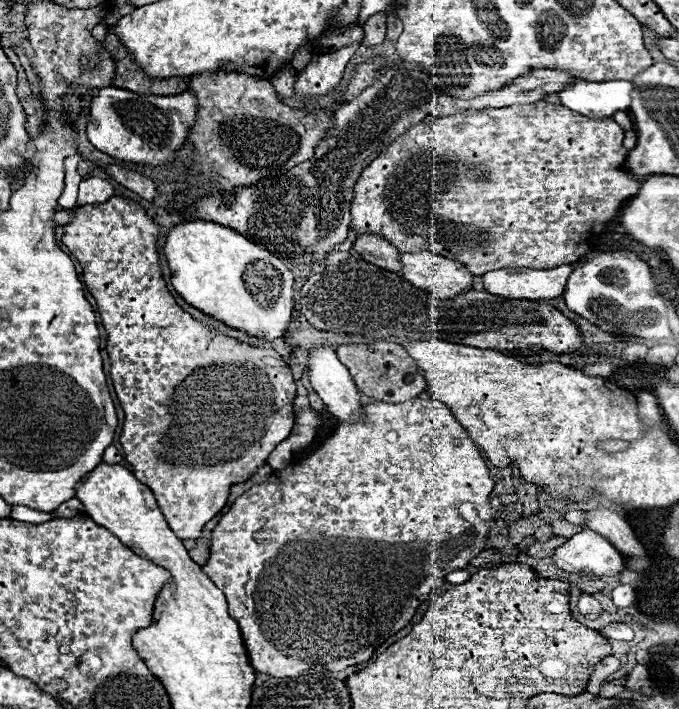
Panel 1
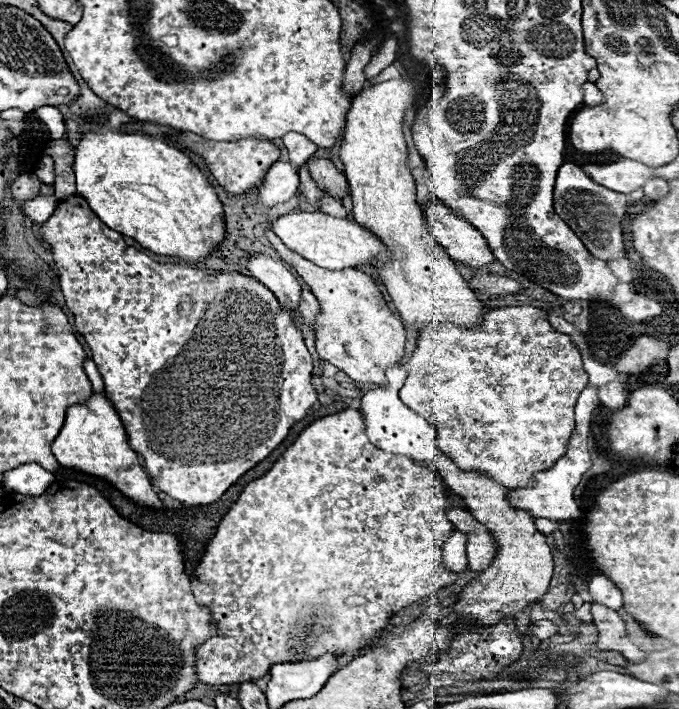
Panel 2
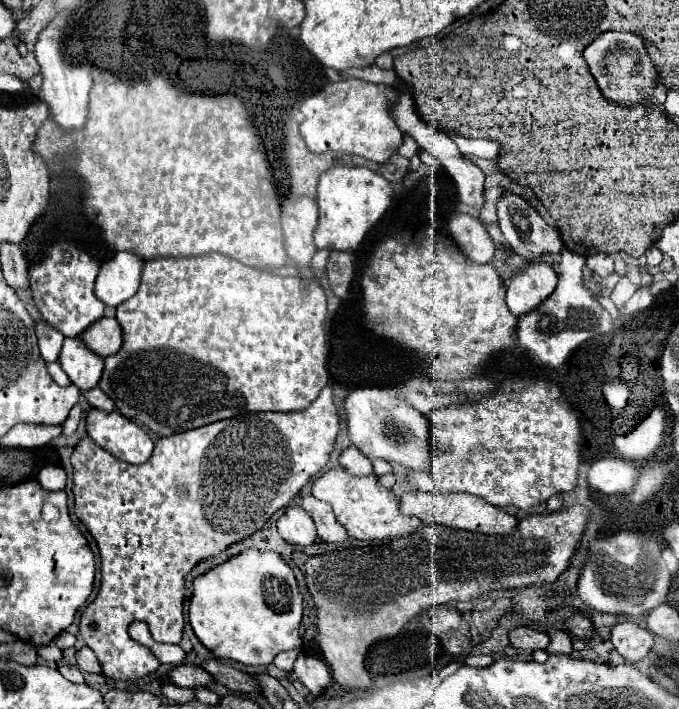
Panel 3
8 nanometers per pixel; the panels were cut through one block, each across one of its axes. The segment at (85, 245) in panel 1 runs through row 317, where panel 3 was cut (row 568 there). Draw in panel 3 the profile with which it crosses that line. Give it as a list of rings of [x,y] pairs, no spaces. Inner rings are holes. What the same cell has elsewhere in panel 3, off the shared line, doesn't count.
[[[326,386],[318,398],[300,412],[240,414],[190,432],[160,438],[154,444],[152,458],[138,466],[100,450],[88,436],[80,438],[72,452],[74,512],[100,548],[102,582],[98,596],[82,612],[78,628],[86,646],[96,654],[104,676],[112,680],[136,680],[160,666],[150,654],[150,648],[130,638],[128,626],[134,620],[144,620],[156,642],[178,644],[184,630],[184,576],[196,562],[222,552],[232,542],[252,536],[276,510],[286,508],[306,482],[328,464],[338,430],[340,418],[332,400],[332,388]],[[94,622],[96,630],[90,628]]]

